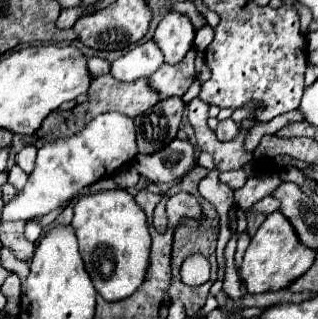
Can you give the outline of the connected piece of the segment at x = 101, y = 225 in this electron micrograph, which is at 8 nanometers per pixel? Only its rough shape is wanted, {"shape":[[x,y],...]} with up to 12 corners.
{"shape":[[126,189],[84,195],[72,227],[96,291],[130,297],[150,233]]}

